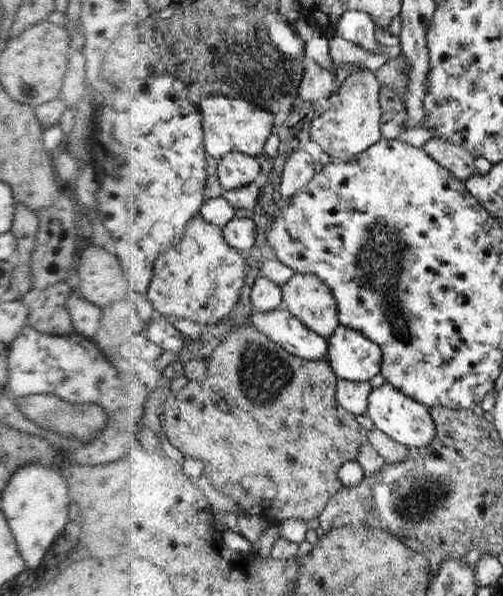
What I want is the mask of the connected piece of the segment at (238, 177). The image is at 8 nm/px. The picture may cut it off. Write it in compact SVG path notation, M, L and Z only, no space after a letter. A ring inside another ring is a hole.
M233 152L220 157L218 163L220 181L227 191L260 182L262 159L257 156Z

